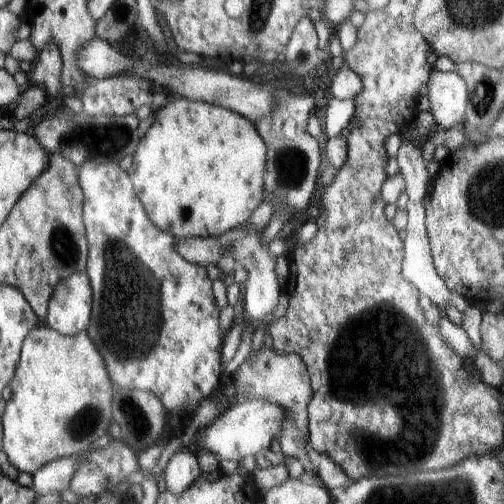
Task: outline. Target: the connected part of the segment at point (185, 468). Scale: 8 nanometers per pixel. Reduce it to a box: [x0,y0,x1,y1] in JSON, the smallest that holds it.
[163,448,202,495]

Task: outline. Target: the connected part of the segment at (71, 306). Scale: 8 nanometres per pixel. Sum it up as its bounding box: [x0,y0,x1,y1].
[46,271,94,336]

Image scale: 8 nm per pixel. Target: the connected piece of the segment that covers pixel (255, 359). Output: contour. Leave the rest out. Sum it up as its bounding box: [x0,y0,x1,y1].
[234,345,312,429]

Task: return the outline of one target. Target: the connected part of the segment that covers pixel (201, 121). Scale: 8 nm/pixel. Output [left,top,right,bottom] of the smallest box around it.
[128,97,266,239]

